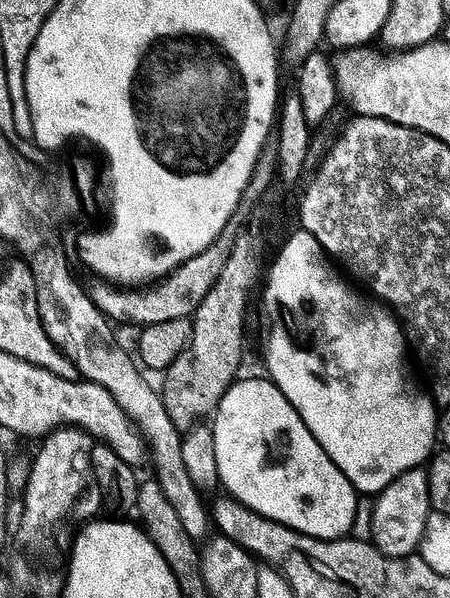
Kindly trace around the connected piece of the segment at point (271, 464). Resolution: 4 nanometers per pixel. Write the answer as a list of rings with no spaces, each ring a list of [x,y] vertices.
[[[263,378],[264,380],[244,380],[232,385],[228,389],[227,394],[221,398],[220,407],[214,413],[214,421],[211,425],[211,430],[214,438],[214,453],[217,454],[218,474],[220,475],[219,483],[222,488],[232,495],[231,499],[235,503],[244,505],[252,512],[257,512],[262,518],[278,522],[282,526],[286,526],[295,532],[301,532],[304,536],[309,536],[315,540],[329,541],[329,540],[343,540],[349,535],[348,532],[356,524],[356,511],[359,510],[360,504],[356,487],[351,484],[346,478],[346,474],[342,474],[342,470],[338,470],[338,466],[328,457],[326,450],[321,444],[316,441],[314,434],[306,426],[306,422],[300,417],[295,406],[287,400],[282,394],[282,390],[277,384],[272,383],[271,379]]]

